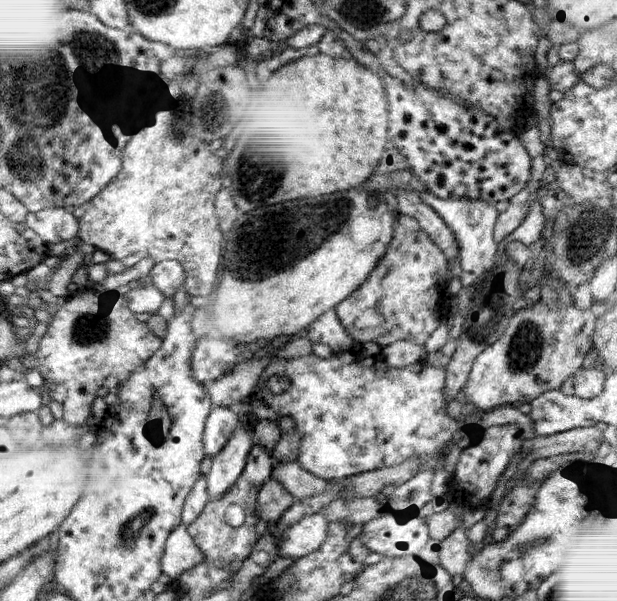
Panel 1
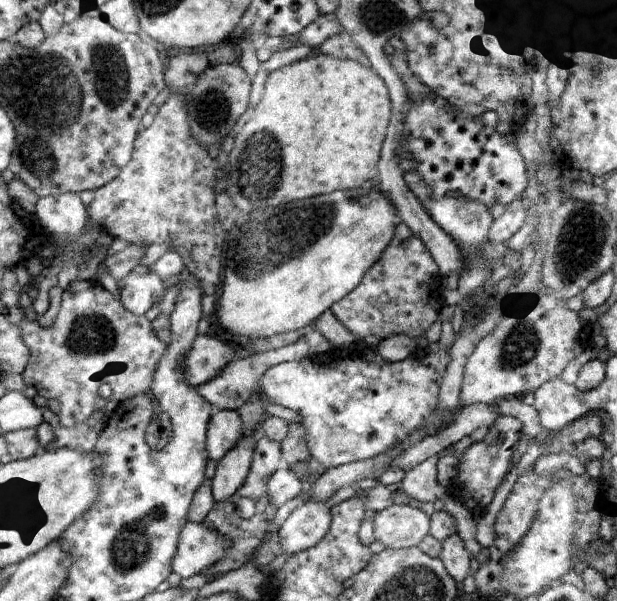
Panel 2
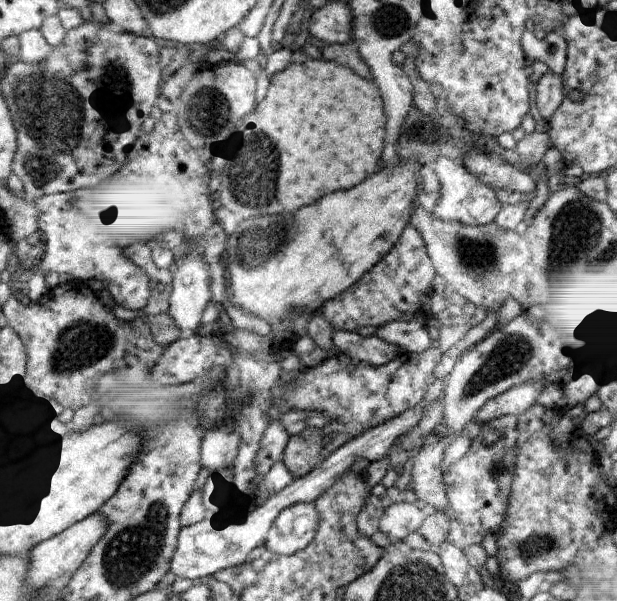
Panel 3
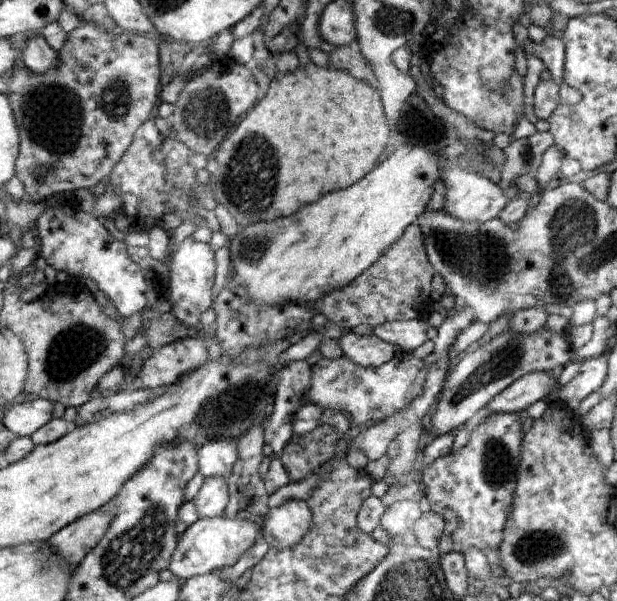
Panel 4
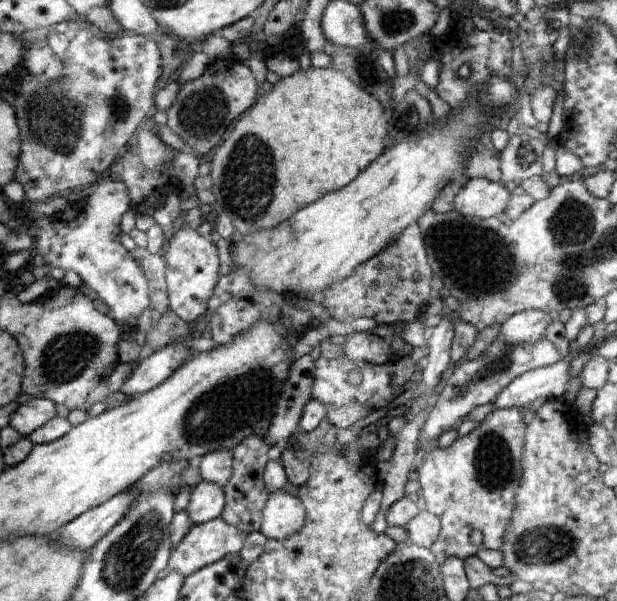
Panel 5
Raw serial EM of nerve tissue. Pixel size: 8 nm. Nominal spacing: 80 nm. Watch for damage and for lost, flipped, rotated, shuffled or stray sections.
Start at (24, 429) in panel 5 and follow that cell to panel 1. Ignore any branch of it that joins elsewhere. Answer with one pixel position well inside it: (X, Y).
(7, 400)

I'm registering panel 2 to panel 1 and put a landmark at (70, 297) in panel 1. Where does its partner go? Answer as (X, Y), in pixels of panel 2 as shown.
(74, 292)

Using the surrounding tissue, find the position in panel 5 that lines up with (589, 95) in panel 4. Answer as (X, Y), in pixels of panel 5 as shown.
(589, 95)

